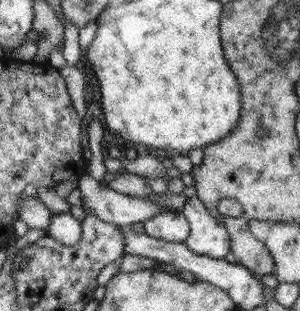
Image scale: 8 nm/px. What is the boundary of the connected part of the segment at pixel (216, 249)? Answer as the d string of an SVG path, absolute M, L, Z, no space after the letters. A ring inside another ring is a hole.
M198 196L187 198L180 213L188 220L190 234L185 245L198 255L224 258L231 252L230 236L222 222L208 212Z

